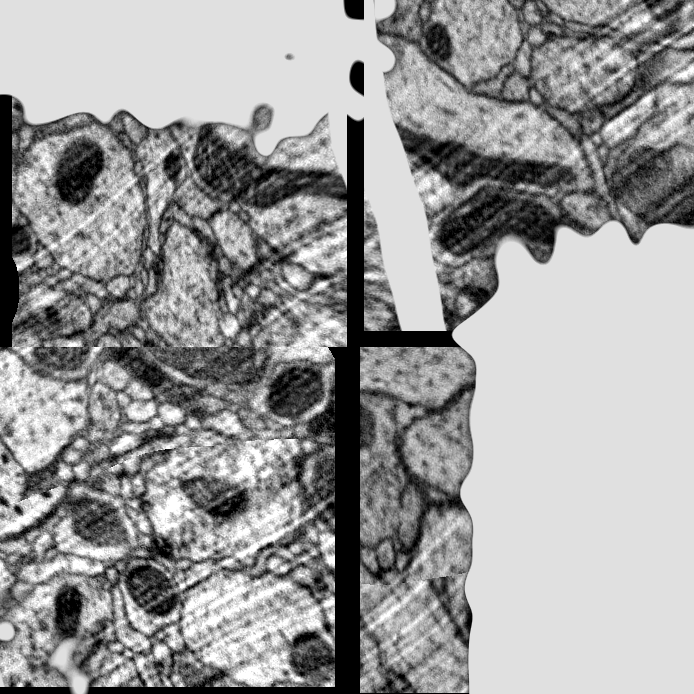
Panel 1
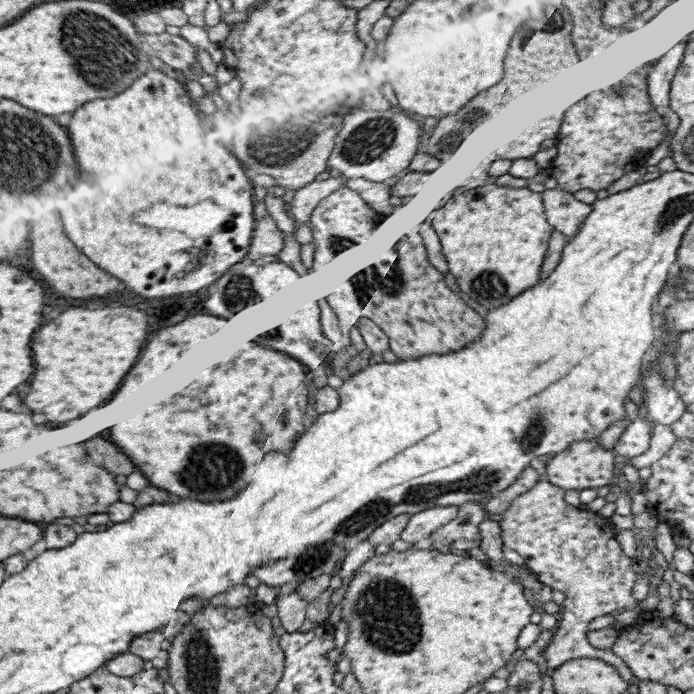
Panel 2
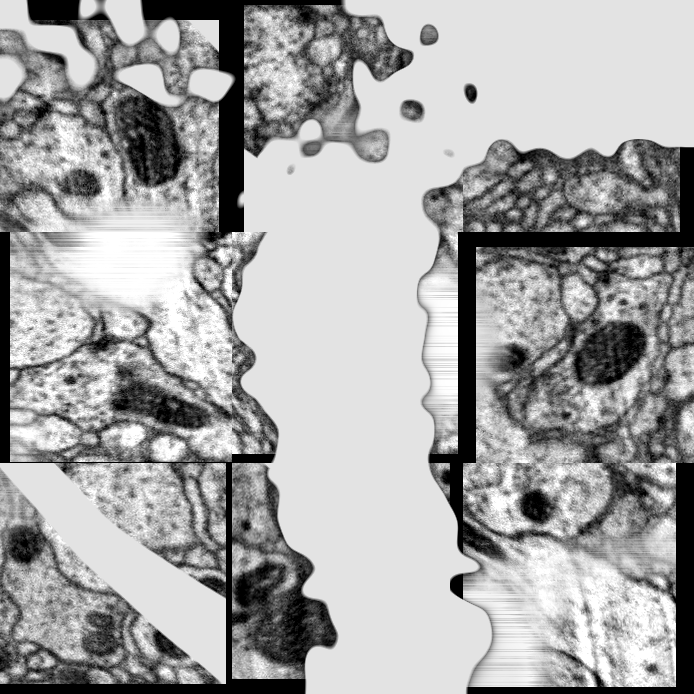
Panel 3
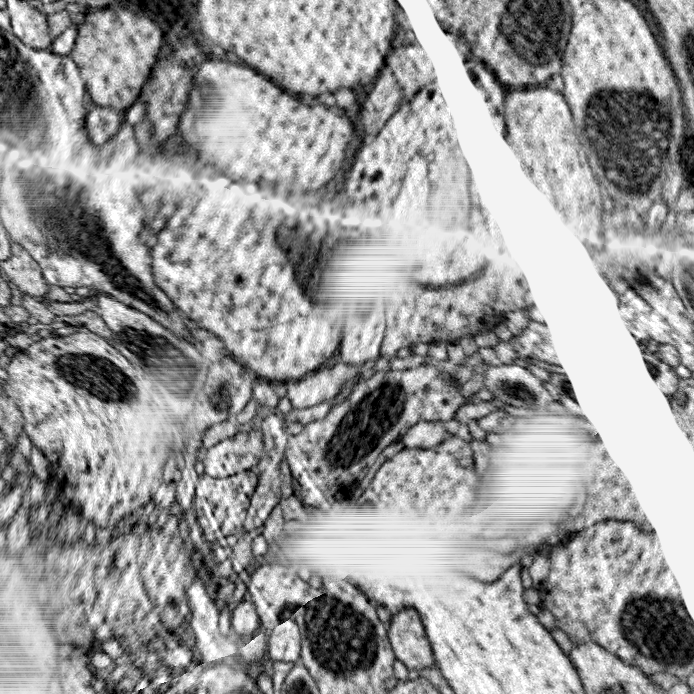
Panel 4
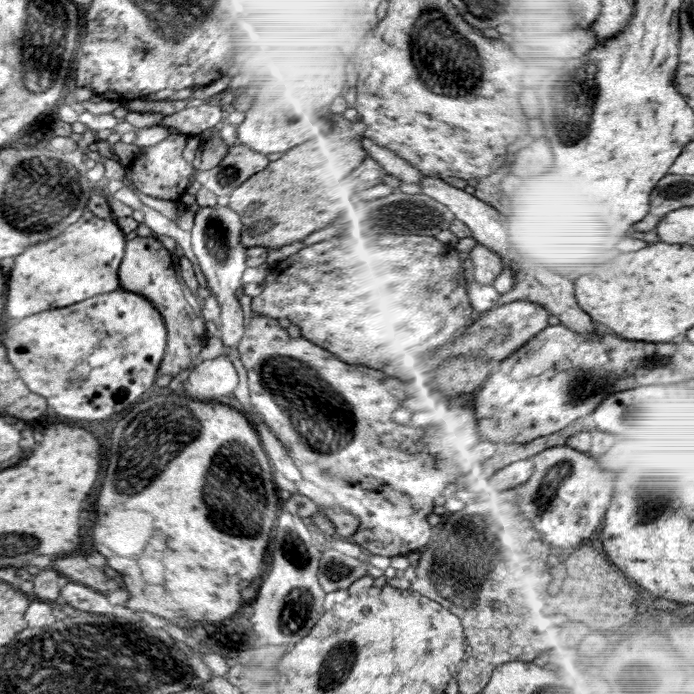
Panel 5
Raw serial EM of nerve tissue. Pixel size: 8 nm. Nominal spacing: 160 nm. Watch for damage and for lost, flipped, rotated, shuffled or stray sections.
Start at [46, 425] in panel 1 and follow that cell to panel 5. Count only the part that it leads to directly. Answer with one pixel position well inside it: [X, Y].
[88, 259]

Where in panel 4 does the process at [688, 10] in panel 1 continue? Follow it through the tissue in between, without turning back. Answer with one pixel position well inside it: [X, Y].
[679, 413]

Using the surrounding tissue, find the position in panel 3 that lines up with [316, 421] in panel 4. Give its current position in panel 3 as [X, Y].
[620, 409]

